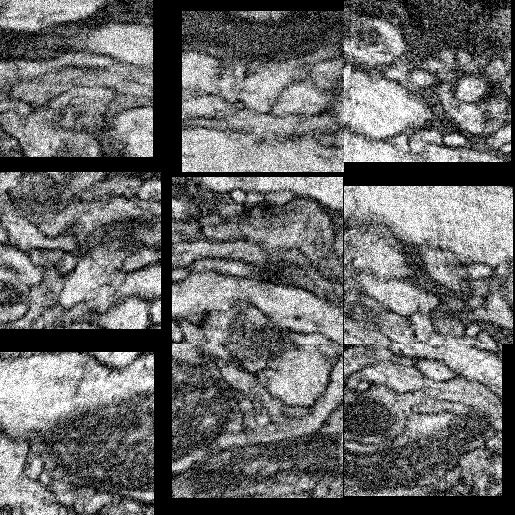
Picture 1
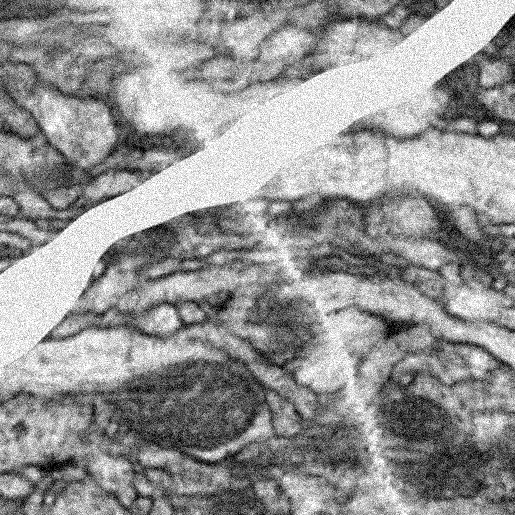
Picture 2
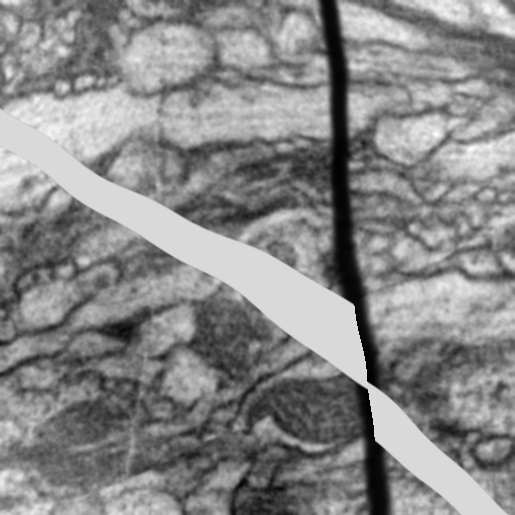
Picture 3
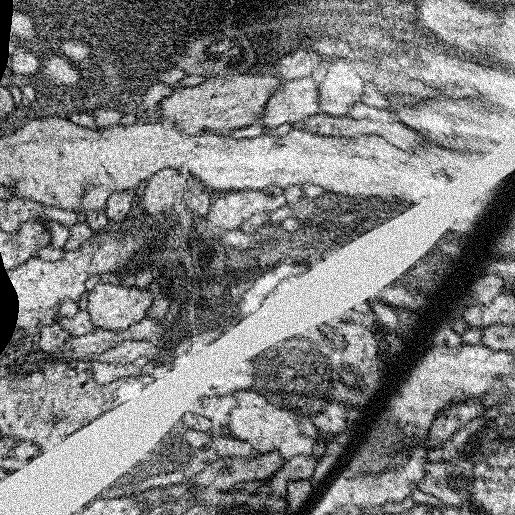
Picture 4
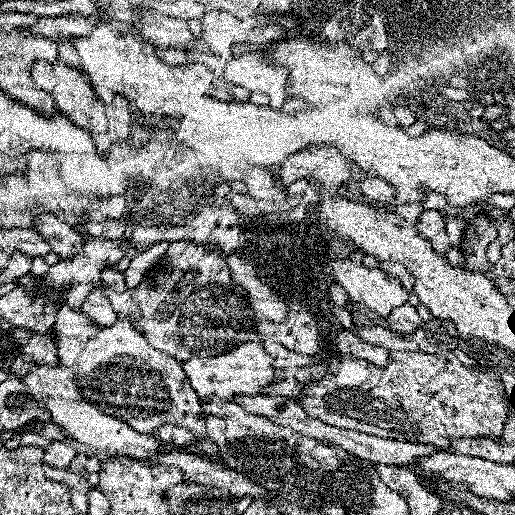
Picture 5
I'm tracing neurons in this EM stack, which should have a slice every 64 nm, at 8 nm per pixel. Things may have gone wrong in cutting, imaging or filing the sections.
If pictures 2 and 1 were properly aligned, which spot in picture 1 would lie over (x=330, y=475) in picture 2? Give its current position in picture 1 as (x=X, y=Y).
(x=305, y=484)

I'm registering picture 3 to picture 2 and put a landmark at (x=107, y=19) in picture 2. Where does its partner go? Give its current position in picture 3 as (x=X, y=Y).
(x=372, y=48)

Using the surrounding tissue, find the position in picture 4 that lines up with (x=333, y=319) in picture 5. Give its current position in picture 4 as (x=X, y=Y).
(x=157, y=344)

